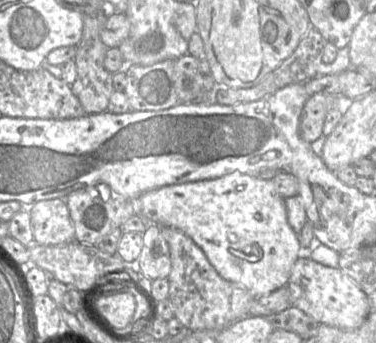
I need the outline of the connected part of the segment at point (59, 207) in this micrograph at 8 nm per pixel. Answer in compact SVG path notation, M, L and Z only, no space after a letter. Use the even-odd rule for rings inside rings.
M65 199L42 200L29 209L33 241L57 246L75 241L75 230Z

